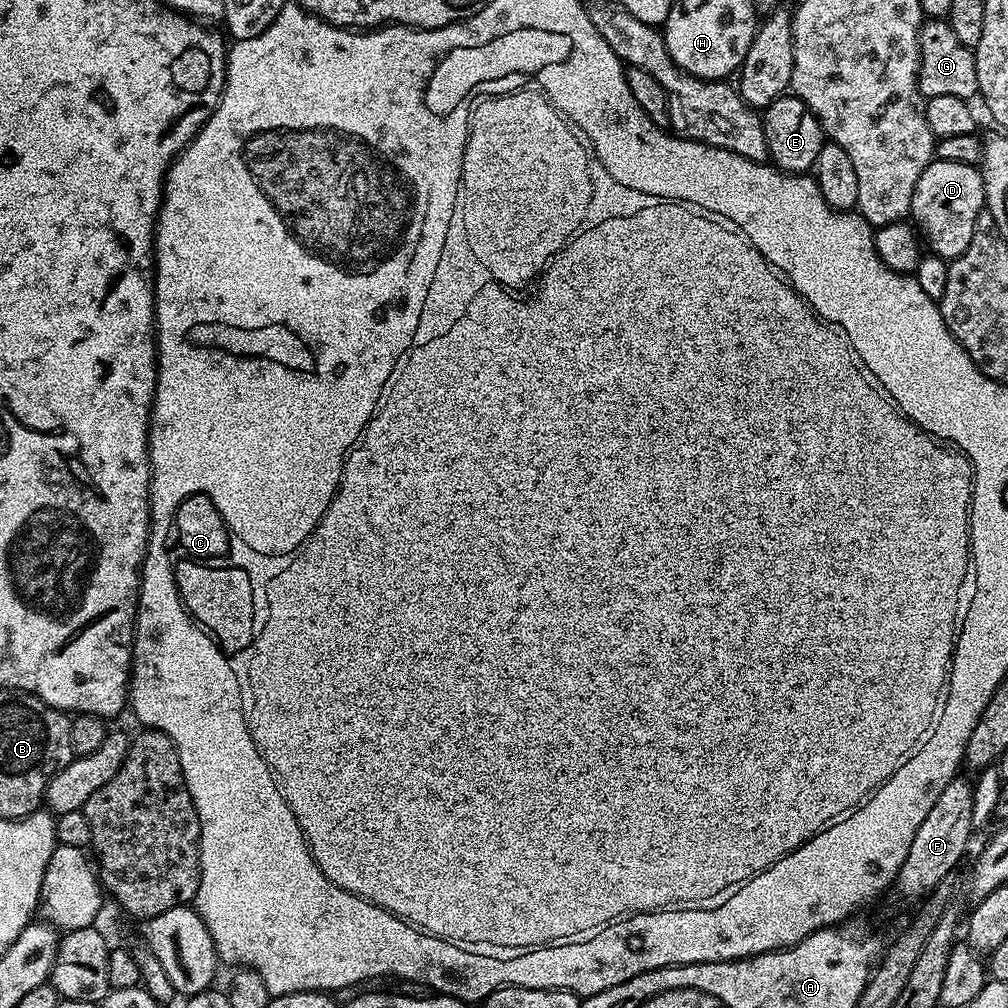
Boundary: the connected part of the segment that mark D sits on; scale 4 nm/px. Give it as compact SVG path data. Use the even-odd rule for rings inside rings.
M933 159L926 170L922 170L922 178L918 178L910 216L916 219L914 224L923 243L932 247L929 248L931 255L951 262L970 246L974 222L985 208L984 177L977 165Z

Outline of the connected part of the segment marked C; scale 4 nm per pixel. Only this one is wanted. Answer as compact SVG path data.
M205 489L190 490L180 500L173 520L166 528L166 536L162 539L162 551L172 561L172 582L180 581L180 564L200 564L200 568L212 568L212 572L244 572L244 580L248 580L248 604L253 604L258 586L248 576L248 560L232 560L232 532L228 531L220 508L214 506L214 498Z

